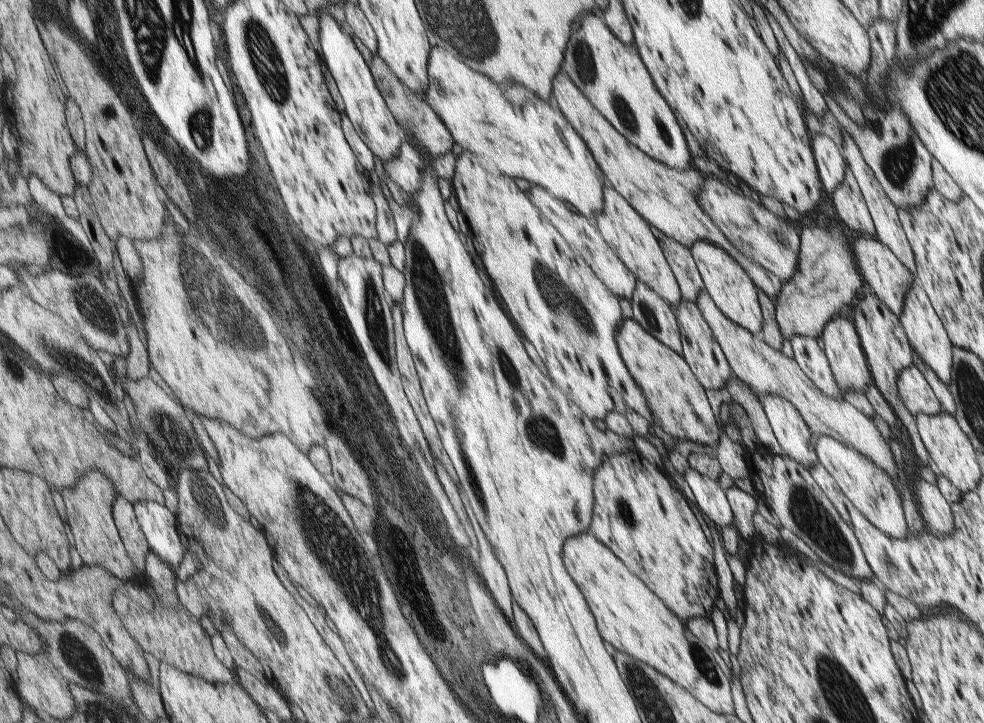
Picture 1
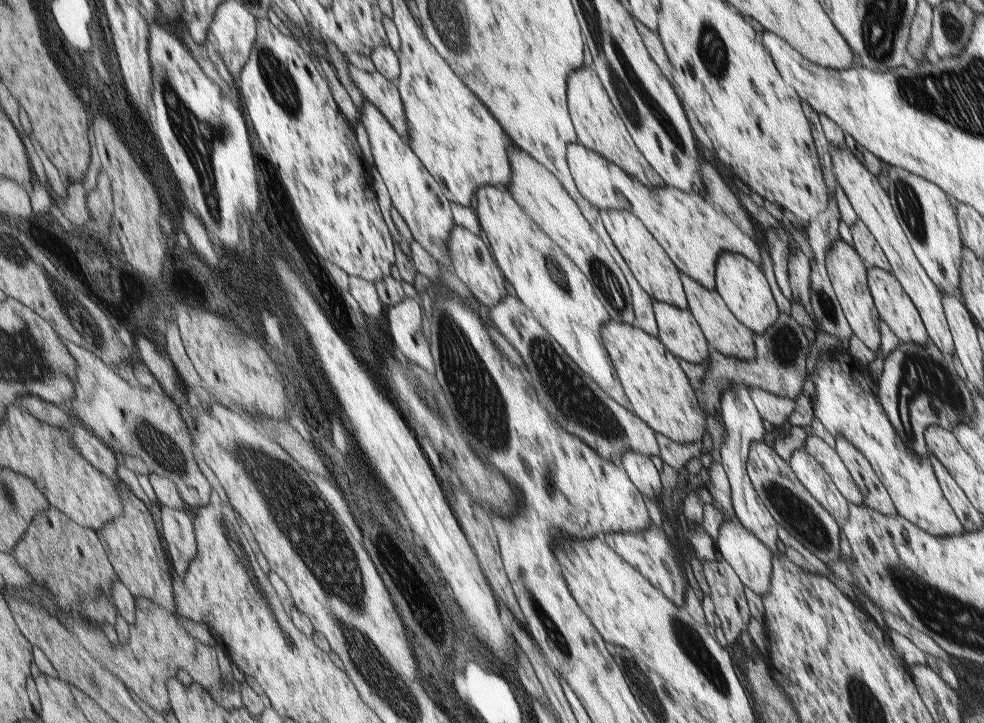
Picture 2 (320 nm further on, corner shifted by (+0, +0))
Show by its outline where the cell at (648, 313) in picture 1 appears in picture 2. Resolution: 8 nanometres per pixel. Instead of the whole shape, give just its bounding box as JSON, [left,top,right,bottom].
[652,301,708,365]

